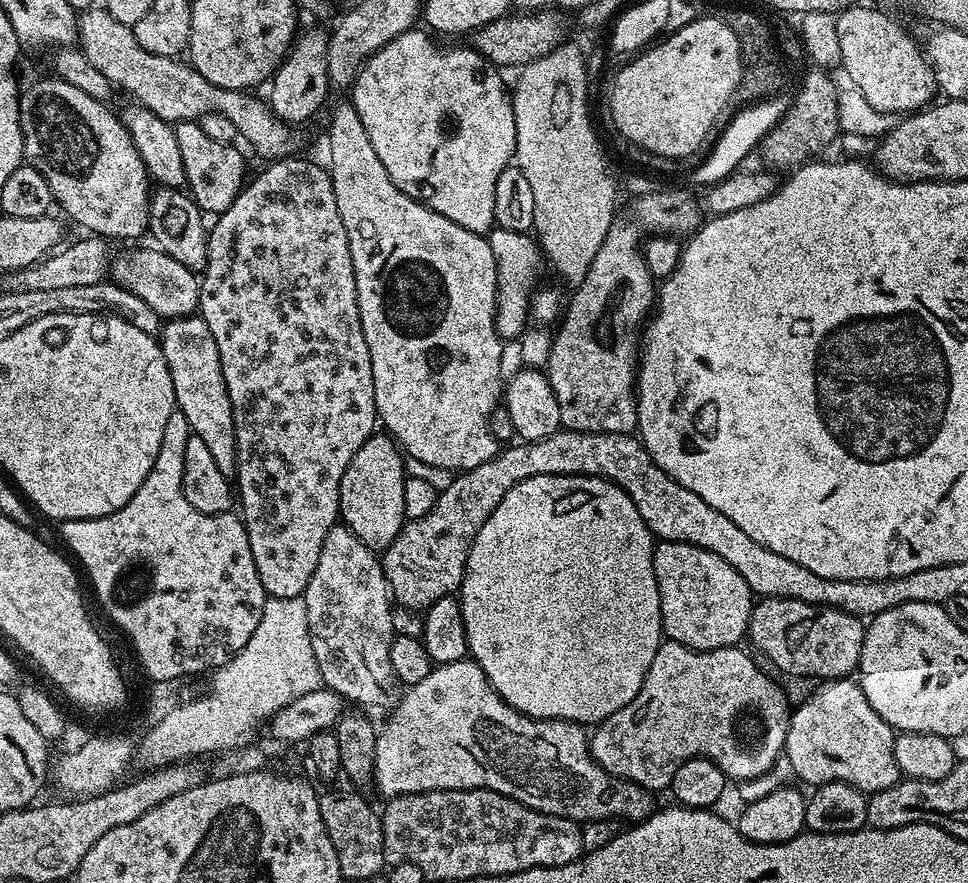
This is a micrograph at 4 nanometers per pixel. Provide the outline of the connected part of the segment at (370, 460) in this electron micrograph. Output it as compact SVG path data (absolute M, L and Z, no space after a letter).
M374 434L362 442L358 454L350 458L350 466L346 466L346 474L340 479L339 519L377 554L389 548L406 523L402 506L405 475L404 456L396 441L387 434Z

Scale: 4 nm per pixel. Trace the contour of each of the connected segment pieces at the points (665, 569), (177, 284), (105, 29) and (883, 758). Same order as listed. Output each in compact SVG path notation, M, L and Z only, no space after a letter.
M661 540L652 549L652 569L660 595L660 627L667 639L705 652L719 648L735 648L741 643L740 639L743 641L747 637L754 593L750 586L746 586L746 578L742 578L742 574L738 574L738 570L734 570L730 562L722 562L718 554L710 554L693 544Z
M155 247L134 250L117 259L115 257L110 274L115 283L137 294L161 319L193 315L199 309L200 280L197 273Z
M103 6L86 8L79 13L76 22L76 38L80 52L86 54L87 60L101 74L106 74L106 78L112 83L113 89L120 91L121 88L128 95L128 98L131 98L135 103L146 106L146 110L158 114L158 118L169 122L179 122L181 120L199 121L201 116L211 112L222 114L223 117L230 118L230 122L234 122L237 137L241 141L244 139L258 155L268 156L267 158L289 157L292 153L295 153L292 151L300 144L300 136L296 133L299 131L293 125L276 117L263 99L260 101L258 97L252 96L256 94L249 94L239 88L214 86L210 82L206 82L206 78L202 78L202 74L198 74L191 63L171 56L150 54L150 50L142 50L142 46L138 46L138 38L134 38L131 27L118 22L118 18L110 18L110 14Z
M852 678L825 680L815 685L817 688L791 709L788 717L788 733L784 743L783 756L790 760L794 777L801 785L815 786L826 782L846 782L859 792L871 794L878 790L886 790L886 786L894 786L902 778L898 770L898 762L894 762L894 742L897 733L870 706L866 694L859 683Z

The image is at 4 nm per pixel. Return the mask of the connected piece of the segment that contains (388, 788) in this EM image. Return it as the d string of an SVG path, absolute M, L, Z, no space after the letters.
M465 658L458 662L449 664L438 664L433 667L422 682L411 685L408 692L399 697L395 705L392 717L388 720L385 728L379 729L376 738L376 749L374 750L374 781L376 788L384 795L384 798L393 796L405 796L406 794L418 794L419 792L433 792L434 790L470 790L471 788L485 788L506 794L526 806L530 806L539 812L564 816L567 820L583 822L585 820L611 820L619 818L624 822L639 822L652 815L654 811L653 793L648 789L632 784L628 780L621 780L619 776L611 776L608 771L600 765L597 760L592 759L592 749L590 747L590 736L586 731L585 725L576 724L573 720L535 720L533 716L524 716L518 710L514 710L504 699L497 694L490 686L484 671L476 665L476 661Z

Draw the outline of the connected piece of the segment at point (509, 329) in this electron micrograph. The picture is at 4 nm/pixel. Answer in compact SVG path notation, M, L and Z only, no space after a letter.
M493 227L487 233L490 248L495 251L495 262L498 270L496 294L496 332L501 339L511 342L519 339L527 327L527 316L530 316L532 285L536 282L542 252L539 243L529 234Z

